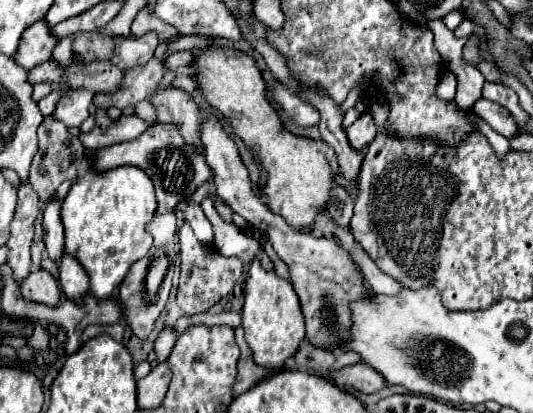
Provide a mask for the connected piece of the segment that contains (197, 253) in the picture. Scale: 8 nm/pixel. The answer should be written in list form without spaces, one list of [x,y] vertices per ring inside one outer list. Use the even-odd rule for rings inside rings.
[[[184,220],[180,228],[180,286],[176,294],[176,302],[186,316],[194,314],[194,302],[198,302],[200,292],[232,292],[234,284],[242,276],[242,260],[240,258],[226,258],[216,252],[214,246],[204,246],[196,240],[190,224]]]

